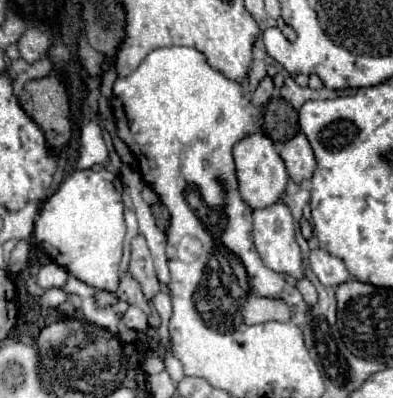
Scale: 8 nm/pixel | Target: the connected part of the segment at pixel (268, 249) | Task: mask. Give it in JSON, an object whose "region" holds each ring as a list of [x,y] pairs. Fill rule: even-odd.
{"region":[[[273,204],[269,208],[253,210],[253,236],[255,236],[255,248],[263,260],[263,264],[279,274],[289,274],[293,278],[303,278],[301,268],[301,250],[295,242],[295,226],[293,216],[285,204]]]}

